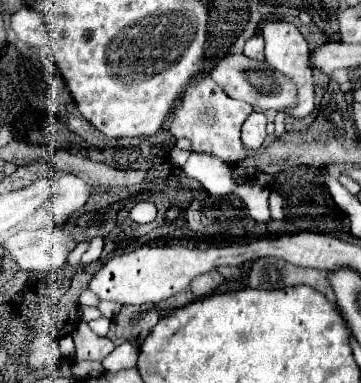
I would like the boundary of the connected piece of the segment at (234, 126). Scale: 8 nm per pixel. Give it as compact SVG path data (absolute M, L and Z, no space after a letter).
M203 76L197 84L191 84L185 90L183 102L175 108L169 132L175 138L189 138L193 152L213 154L227 164L237 164L247 156L239 134L241 134L243 122L251 112L253 112L253 106L249 106L247 102L229 98L215 80L211 80L209 76Z

